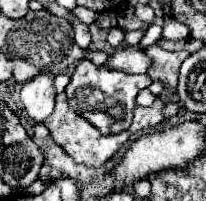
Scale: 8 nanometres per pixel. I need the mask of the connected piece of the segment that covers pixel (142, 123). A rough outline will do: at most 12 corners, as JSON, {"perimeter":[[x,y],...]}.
{"perimeter":[[157,98],[153,106],[135,106],[135,118],[129,134],[145,132],[165,120],[163,102]]}

